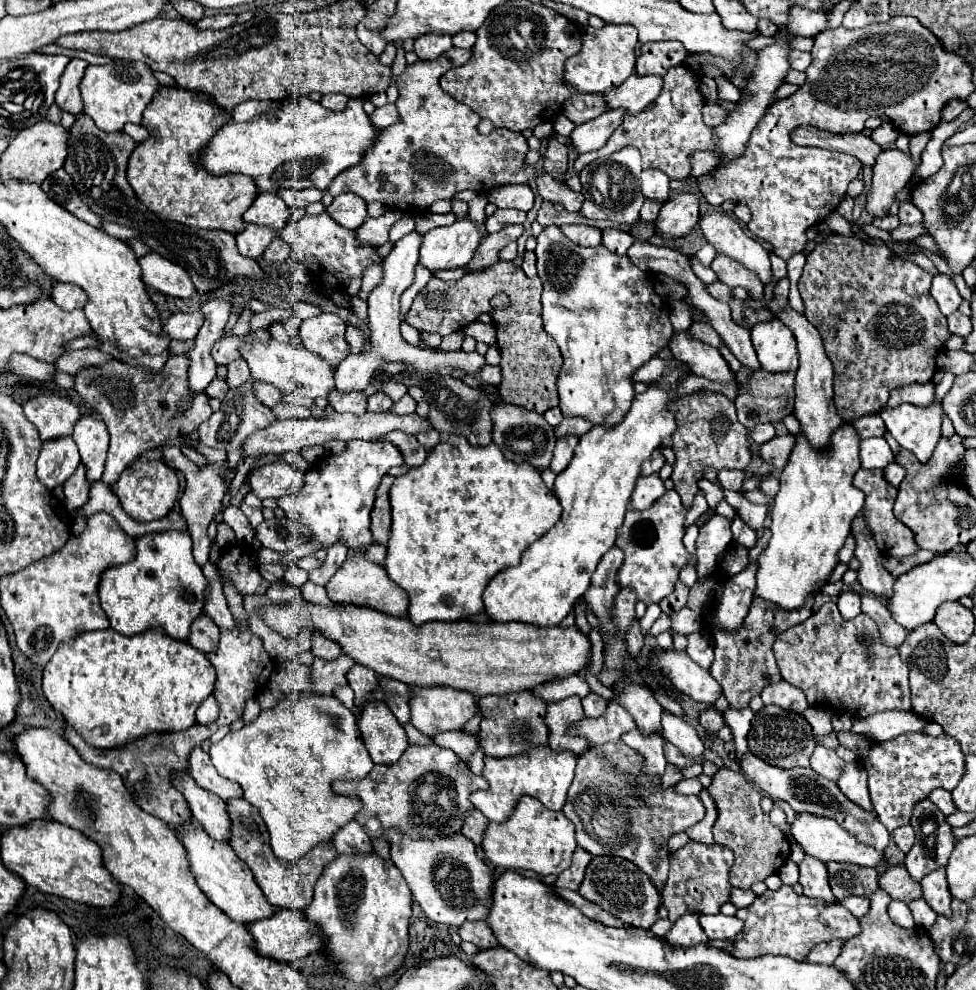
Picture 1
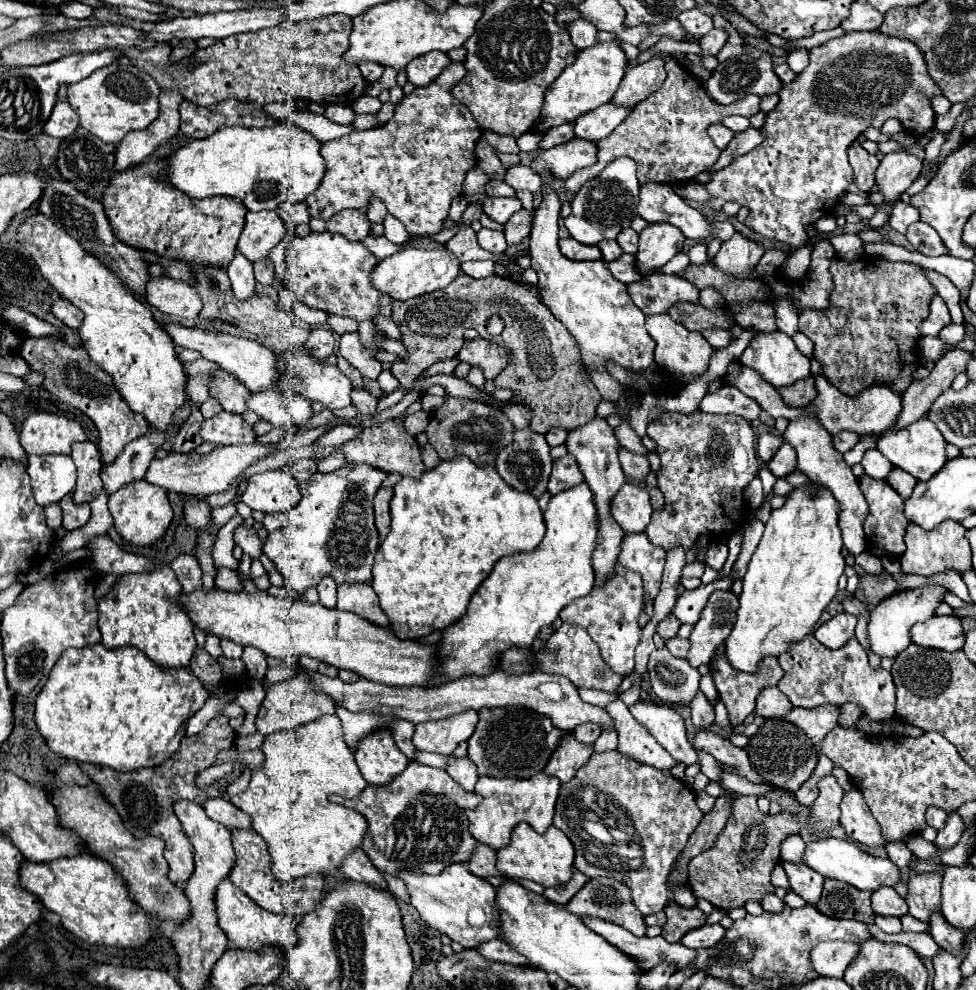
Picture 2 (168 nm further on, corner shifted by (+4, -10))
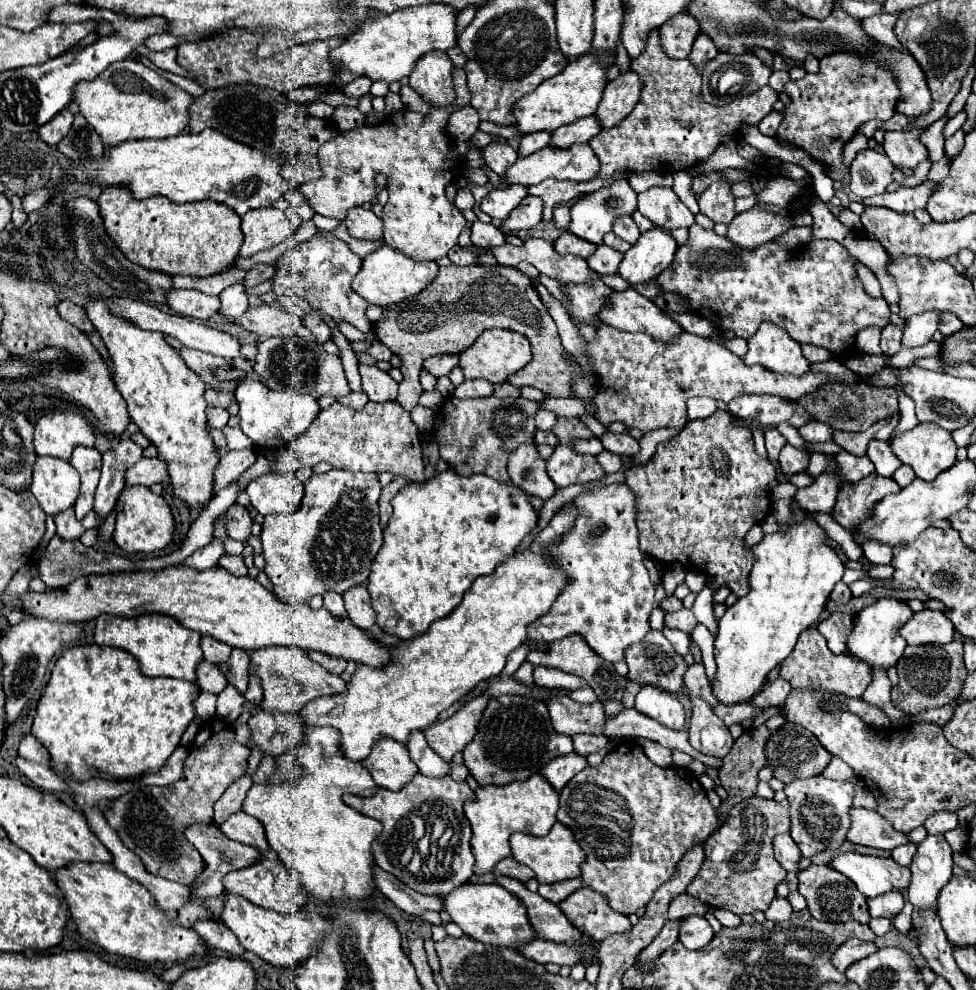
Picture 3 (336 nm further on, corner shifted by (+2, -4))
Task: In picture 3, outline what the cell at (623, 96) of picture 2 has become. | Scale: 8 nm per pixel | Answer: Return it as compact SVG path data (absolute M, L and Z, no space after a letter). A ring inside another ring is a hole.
M628 70L618 78L614 78L612 82L608 82L604 98L596 110L596 116L604 130L616 126L620 120L624 120L630 114L630 110L640 100L640 90L642 82L634 70Z

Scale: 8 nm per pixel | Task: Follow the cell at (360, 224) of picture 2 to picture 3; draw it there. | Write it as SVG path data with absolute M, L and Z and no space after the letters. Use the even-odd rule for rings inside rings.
M352 208L342 220L352 238L378 240L382 238L382 220L368 208Z

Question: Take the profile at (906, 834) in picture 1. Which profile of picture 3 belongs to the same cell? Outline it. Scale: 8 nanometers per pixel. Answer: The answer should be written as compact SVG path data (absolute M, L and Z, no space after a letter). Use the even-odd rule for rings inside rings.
M902 844L902 846L896 846L896 848L892 850L892 858L894 858L900 866L910 866L914 854L916 854L916 844Z

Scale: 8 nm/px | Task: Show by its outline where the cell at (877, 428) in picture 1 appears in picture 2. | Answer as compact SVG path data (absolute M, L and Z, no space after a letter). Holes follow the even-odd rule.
M840 432L840 434L834 434L832 436L832 442L834 442L834 448L838 450L838 452L848 452L848 450L852 450L854 446L856 446L856 442L860 440L860 436L858 434L850 434L850 432Z

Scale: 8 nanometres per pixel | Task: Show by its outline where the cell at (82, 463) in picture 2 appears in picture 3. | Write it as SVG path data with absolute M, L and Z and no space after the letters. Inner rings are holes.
M76 446L76 450L72 452L70 464L80 472L82 476L82 484L80 484L80 496L74 504L76 510L76 518L82 520L94 506L94 492L98 486L98 478L100 478L100 464L102 464L102 456L96 448L88 448L88 446Z

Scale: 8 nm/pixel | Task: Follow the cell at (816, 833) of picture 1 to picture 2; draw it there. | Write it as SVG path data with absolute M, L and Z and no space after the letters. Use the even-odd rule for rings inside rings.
M822 838L822 840L810 842L804 852L804 864L820 872L824 878L834 878L866 892L876 892L882 886L894 886L900 880L900 870L888 858L866 854L856 844L846 840L836 840L836 838Z

